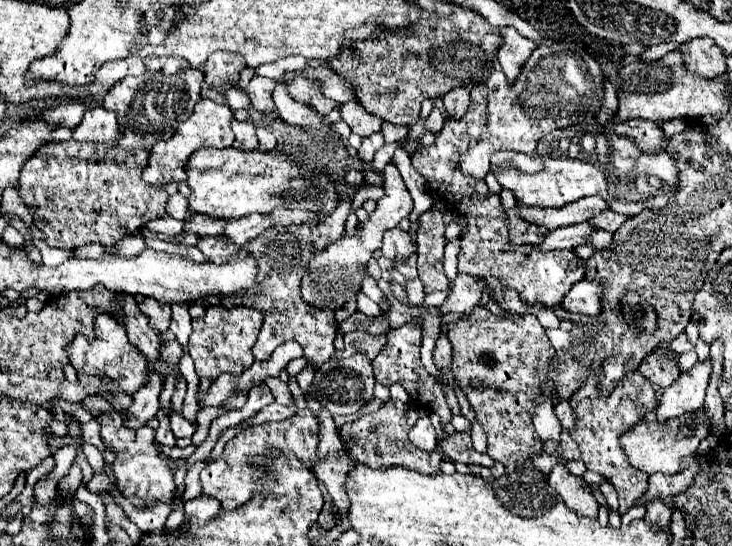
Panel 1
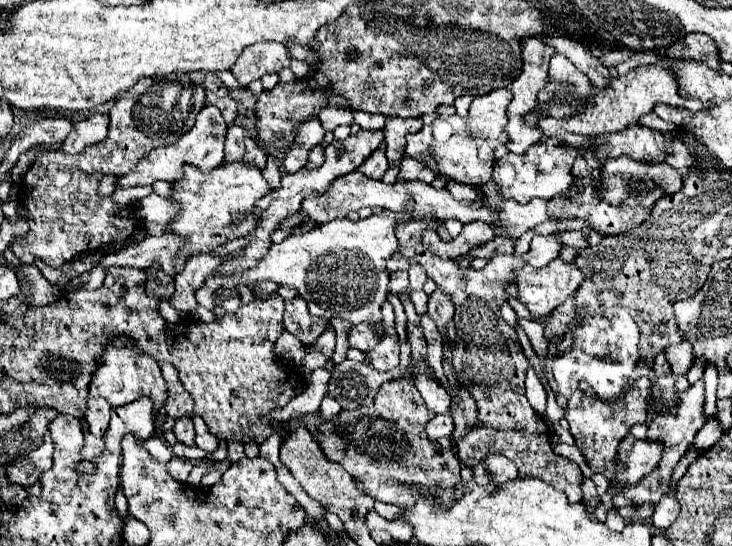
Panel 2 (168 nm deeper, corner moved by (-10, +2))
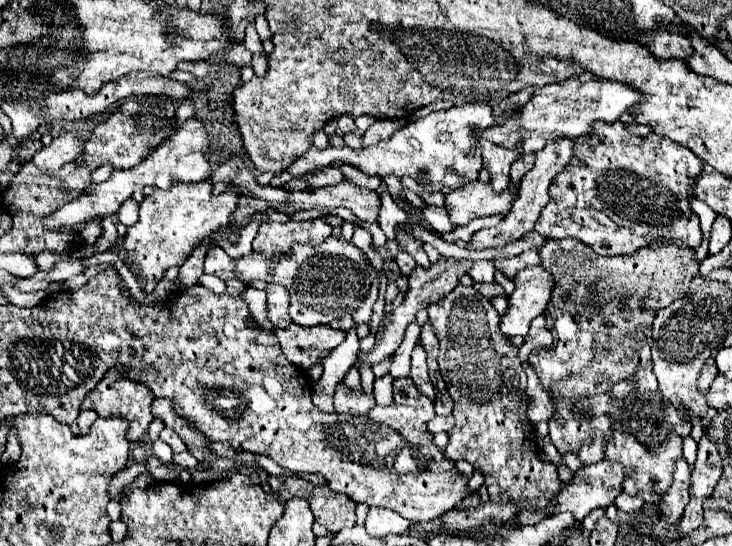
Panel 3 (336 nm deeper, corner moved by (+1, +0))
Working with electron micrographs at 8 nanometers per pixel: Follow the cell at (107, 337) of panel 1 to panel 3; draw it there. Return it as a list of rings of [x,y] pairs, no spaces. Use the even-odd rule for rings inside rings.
[[[112,369],[108,371],[108,375],[104,375],[104,379],[86,395],[82,409],[94,409],[100,417],[112,417],[112,415],[120,415],[124,419],[130,421],[130,429],[128,429],[128,439],[130,441],[140,441],[152,421],[152,391],[148,391],[148,387],[144,387],[144,383],[134,383],[132,379],[128,379],[128,375],[120,369]]]

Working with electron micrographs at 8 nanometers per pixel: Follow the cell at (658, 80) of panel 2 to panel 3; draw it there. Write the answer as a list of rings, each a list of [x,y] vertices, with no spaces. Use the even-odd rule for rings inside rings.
[[[566,79],[564,83],[536,87],[532,99],[520,107],[518,115],[508,119],[504,125],[496,125],[478,133],[478,139],[488,139],[502,147],[516,147],[522,143],[522,153],[536,153],[546,147],[548,141],[556,141],[562,137],[576,139],[580,135],[588,135],[592,131],[592,123],[604,121],[614,123],[620,119],[624,111],[634,107],[644,99],[642,91],[628,87],[620,81],[610,79],[596,79],[588,83],[580,83],[578,79]]]

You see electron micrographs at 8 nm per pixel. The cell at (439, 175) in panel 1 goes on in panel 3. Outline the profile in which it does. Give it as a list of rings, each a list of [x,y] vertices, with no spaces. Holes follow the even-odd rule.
[[[526,267],[514,277],[516,289],[508,297],[508,313],[500,321],[504,335],[526,335],[530,321],[542,315],[550,303],[554,279],[544,267]]]

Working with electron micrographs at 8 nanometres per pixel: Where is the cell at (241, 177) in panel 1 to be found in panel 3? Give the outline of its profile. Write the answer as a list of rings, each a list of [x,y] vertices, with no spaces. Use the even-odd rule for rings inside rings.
[[[210,179],[198,181],[198,183],[174,183],[168,189],[154,189],[152,195],[146,195],[144,201],[140,203],[140,219],[136,225],[132,225],[128,229],[128,235],[124,241],[120,241],[120,245],[128,251],[128,255],[140,263],[142,267],[142,287],[146,293],[154,291],[156,285],[160,283],[162,275],[166,269],[174,267],[174,265],[182,265],[186,261],[186,257],[192,253],[192,247],[200,241],[204,241],[210,233],[226,227],[230,223],[230,215],[234,213],[236,205],[238,205],[240,193],[236,191],[236,187],[232,187],[232,183],[224,183],[224,191],[216,193],[214,183]]]

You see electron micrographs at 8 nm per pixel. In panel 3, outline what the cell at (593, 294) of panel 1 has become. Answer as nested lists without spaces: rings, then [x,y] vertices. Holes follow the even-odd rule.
[[[544,315],[536,317],[536,319],[530,323],[530,331],[528,331],[528,335],[524,337],[524,343],[522,343],[522,347],[520,347],[520,353],[518,353],[520,361],[522,361],[522,363],[528,361],[528,355],[530,355],[534,349],[550,347],[552,341],[554,341],[554,339],[552,339],[550,329],[546,327],[546,317],[544,317]]]

